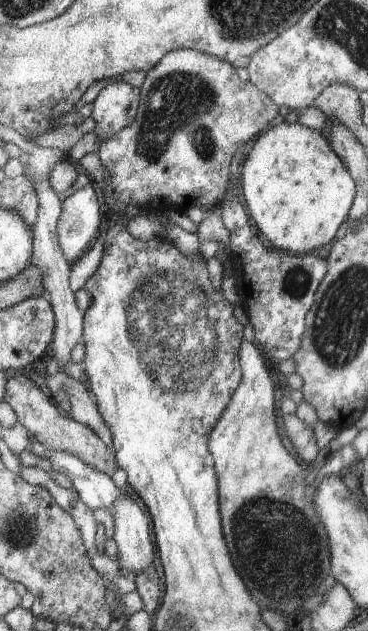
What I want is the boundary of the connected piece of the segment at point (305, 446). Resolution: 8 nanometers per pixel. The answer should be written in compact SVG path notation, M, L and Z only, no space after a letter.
M284 414L283 428L287 432L289 444L292 445L293 451L303 459L303 462L313 464L315 458L320 453L316 443L316 434L314 428L303 422L297 415Z

